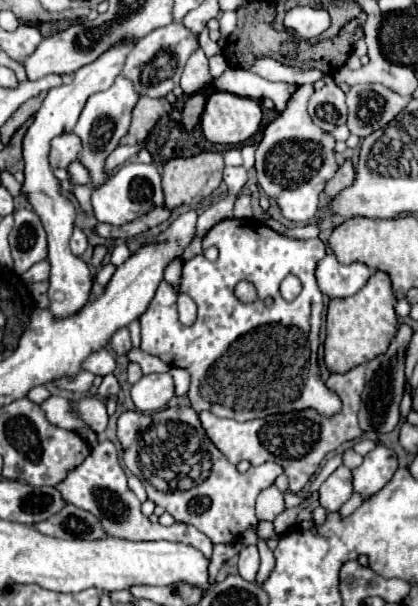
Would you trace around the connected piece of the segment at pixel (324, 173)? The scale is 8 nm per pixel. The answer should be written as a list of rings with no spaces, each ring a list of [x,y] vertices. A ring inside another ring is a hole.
[[[305,84],[295,90],[287,102],[287,108],[265,126],[263,138],[255,152],[255,168],[261,190],[279,204],[283,216],[291,222],[307,222],[307,218],[315,216],[319,192],[339,168],[333,150],[335,138],[315,126],[309,118],[307,104],[313,92],[313,84]]]

